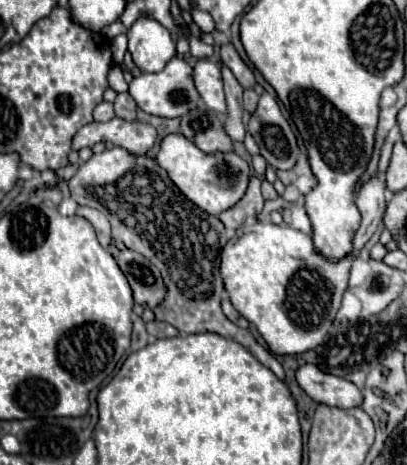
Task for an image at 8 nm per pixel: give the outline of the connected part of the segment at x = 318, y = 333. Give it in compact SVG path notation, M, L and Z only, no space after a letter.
M251 223L241 225L233 239L223 247L221 253L221 277L233 307L257 327L269 351L273 355L299 355L303 351L315 349L323 343L329 327L333 325L333 317L339 309L341 295L347 287L349 269L353 263L353 255L341 259L339 263L329 263L325 257L313 251L311 235L295 231L287 225L273 223Z

